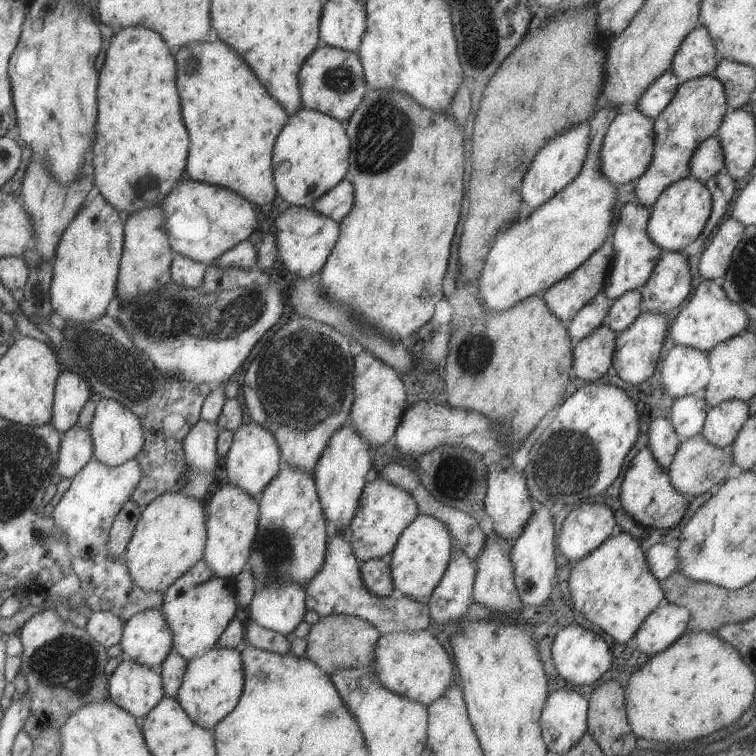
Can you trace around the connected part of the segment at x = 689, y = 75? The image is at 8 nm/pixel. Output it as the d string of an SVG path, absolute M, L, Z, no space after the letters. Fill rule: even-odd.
M702 26L691 30L673 56L670 71L678 83L700 77L713 77L718 58L707 30Z

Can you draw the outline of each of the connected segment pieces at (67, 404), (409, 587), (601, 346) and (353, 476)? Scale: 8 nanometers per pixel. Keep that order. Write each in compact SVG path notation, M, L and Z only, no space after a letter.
M63 368L54 387L49 425L53 426L60 435L65 434L73 424L76 424L83 404L92 396L84 377L72 369Z
M418 514L405 529L393 548L389 562L393 587L402 595L417 601L426 601L431 597L435 586L441 580L451 558L453 542L447 526L433 516Z
M600 325L581 338L572 348L572 376L586 383L601 378L612 367L616 334L609 326Z
M348 422L343 424L335 434L327 440L327 446L323 448L319 461L313 472L316 494L319 498L320 510L329 526L329 532L345 532L351 518L355 514L355 508L359 504L359 496L366 486L365 475L373 466L372 449L359 438L355 428Z

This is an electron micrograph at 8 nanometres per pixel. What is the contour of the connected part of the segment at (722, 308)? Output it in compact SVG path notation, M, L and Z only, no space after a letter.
M703 280L697 284L691 300L681 308L681 312L669 326L667 339L670 345L681 345L709 353L717 344L748 330L749 322L747 314L735 302L727 299L720 281Z

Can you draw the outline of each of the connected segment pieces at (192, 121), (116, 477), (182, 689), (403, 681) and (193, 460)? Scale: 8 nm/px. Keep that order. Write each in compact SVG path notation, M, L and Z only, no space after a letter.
M212 30L210 32L210 39L203 44L189 44L189 46L181 46L179 52L175 54L175 64L177 64L177 92L179 92L179 98L181 98L181 114L183 114L183 124L189 132L189 156L186 160L187 175L190 180L196 182L203 182L205 184L211 184L211 186L221 186L221 188L227 188L227 190L233 190L236 194L239 194L243 200L247 200L249 204L259 208L265 204L271 203L276 194L272 176L272 150L275 144L279 132L285 126L287 122L288 114L267 94L267 90L263 90L263 86L259 84L259 80L251 74L249 66L241 60L241 58L223 42L219 42L219 38Z
M90 459L83 469L73 476L69 488L51 514L55 522L55 533L67 542L67 556L75 576L79 579L84 604L91 612L111 612L123 622L145 610L159 610L162 604L161 592L148 592L135 586L125 568L123 555L111 558L107 554L107 538L113 520L121 506L130 500L140 479L141 468L135 459L115 467L105 466L96 459Z
M216 643L212 648L209 648L205 654L194 657L186 662L187 667L181 685L177 690L175 699L184 714L196 725L212 731L215 724L222 720L239 701L242 694L242 688L244 684L243 677L243 662L241 662L241 656L239 656L239 649L222 648Z
M428 629L383 634L375 644L374 658L372 668L384 688L425 708L433 704L433 700L439 700L453 680L453 662Z
M199 419L195 426L183 438L183 453L187 467L193 472L212 472L217 467L219 454L217 454L216 440L218 427L211 422Z

